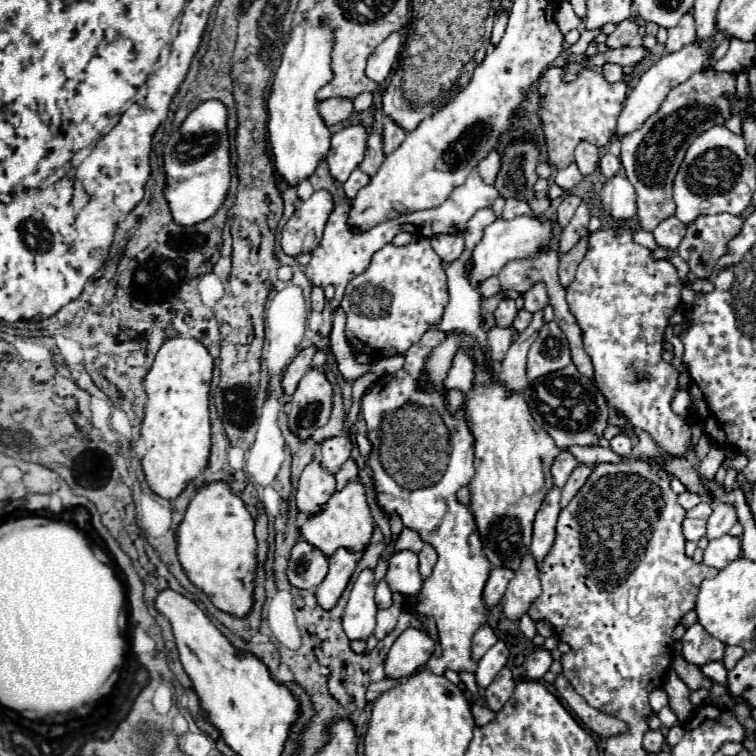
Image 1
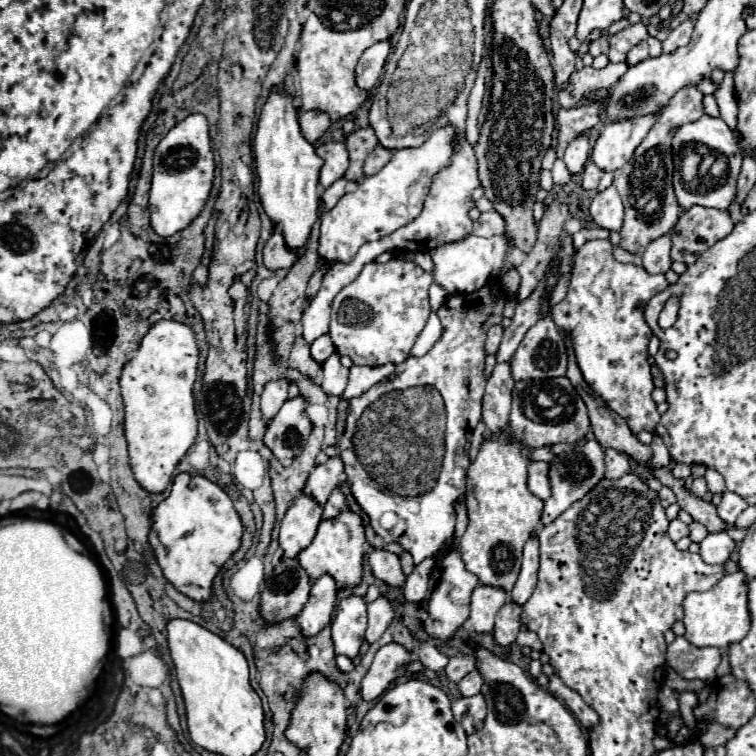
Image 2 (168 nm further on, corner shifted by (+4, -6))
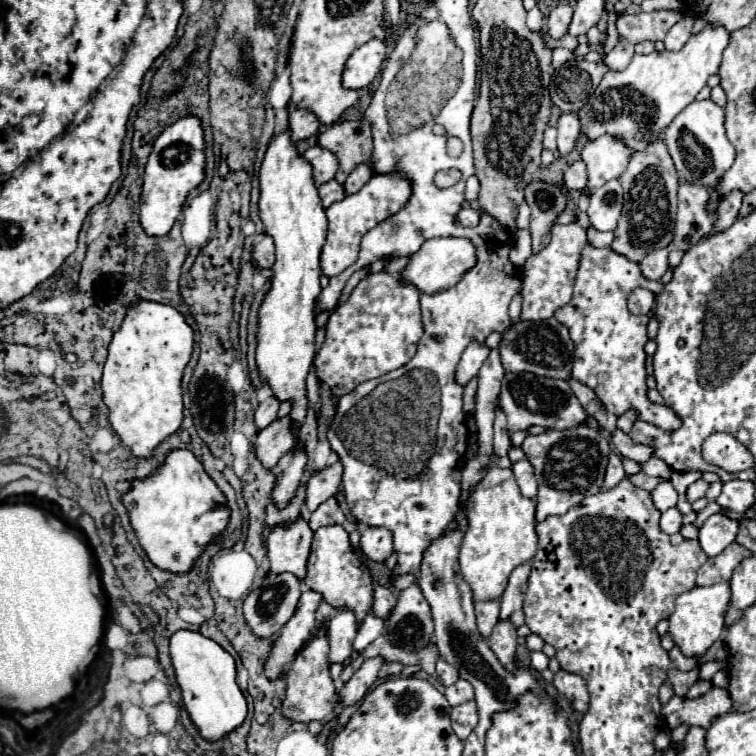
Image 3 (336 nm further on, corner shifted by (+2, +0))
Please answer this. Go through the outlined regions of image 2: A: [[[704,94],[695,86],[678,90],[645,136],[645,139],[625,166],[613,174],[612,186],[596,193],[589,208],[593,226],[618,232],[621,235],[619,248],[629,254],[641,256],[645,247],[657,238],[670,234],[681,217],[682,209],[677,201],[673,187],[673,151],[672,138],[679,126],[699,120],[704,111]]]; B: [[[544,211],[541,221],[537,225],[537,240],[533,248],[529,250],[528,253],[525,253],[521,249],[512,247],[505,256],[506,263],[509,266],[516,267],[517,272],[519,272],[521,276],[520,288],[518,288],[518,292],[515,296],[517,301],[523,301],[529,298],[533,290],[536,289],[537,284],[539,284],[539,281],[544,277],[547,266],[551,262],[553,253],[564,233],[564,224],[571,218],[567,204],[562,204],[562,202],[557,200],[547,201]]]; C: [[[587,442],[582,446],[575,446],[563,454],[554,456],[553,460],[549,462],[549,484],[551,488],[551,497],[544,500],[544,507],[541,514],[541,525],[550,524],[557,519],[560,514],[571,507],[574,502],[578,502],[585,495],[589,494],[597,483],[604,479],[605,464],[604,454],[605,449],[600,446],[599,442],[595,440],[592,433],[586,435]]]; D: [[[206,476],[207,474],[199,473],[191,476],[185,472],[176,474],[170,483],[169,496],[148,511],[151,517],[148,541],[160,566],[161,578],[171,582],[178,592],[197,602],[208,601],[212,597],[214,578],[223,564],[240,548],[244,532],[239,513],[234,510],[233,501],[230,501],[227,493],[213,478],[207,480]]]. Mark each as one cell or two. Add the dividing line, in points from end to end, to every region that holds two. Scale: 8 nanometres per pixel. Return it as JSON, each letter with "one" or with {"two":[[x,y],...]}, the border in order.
{"A":{"two":[[612,185],[620,197],[623,206],[623,219],[619,232]]},"B":"one","C":"one","D":"one"}

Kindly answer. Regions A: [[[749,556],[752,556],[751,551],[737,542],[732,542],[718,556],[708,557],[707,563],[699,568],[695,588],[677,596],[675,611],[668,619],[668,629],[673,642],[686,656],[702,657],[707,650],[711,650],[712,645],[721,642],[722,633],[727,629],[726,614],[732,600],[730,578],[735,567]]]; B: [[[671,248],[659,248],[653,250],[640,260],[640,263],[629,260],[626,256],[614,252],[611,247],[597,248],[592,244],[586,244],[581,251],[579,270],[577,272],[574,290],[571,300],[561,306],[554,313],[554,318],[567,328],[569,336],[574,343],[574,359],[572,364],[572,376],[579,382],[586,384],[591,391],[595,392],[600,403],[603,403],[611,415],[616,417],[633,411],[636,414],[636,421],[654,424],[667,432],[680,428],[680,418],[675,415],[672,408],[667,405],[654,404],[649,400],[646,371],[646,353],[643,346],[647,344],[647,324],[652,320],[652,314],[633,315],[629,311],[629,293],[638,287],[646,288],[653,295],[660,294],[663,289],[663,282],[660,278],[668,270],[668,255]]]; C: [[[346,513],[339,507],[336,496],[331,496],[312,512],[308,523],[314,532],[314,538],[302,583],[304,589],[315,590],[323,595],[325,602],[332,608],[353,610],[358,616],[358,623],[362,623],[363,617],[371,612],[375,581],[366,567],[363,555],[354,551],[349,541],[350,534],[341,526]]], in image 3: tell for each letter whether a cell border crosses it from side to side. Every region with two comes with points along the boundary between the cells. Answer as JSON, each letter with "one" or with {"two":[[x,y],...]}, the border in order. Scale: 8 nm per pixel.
{"A":{"two":[[729,581],[718,581],[711,585],[696,585]]},"B":{"two":[[639,263],[640,271],[646,277],[659,280]]},"C":{"two":[[340,525],[321,525],[314,533]]}}

